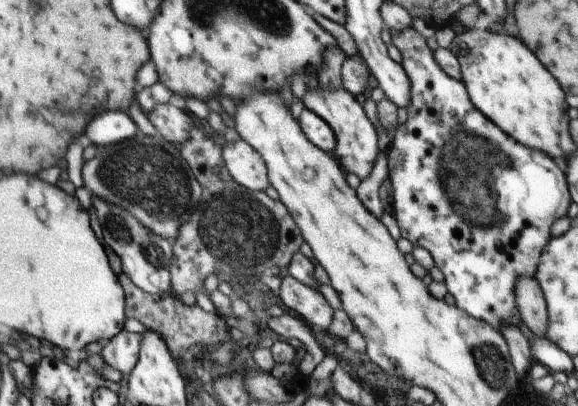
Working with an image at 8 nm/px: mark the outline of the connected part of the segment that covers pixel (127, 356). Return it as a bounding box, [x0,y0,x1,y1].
[95,330,142,376]

